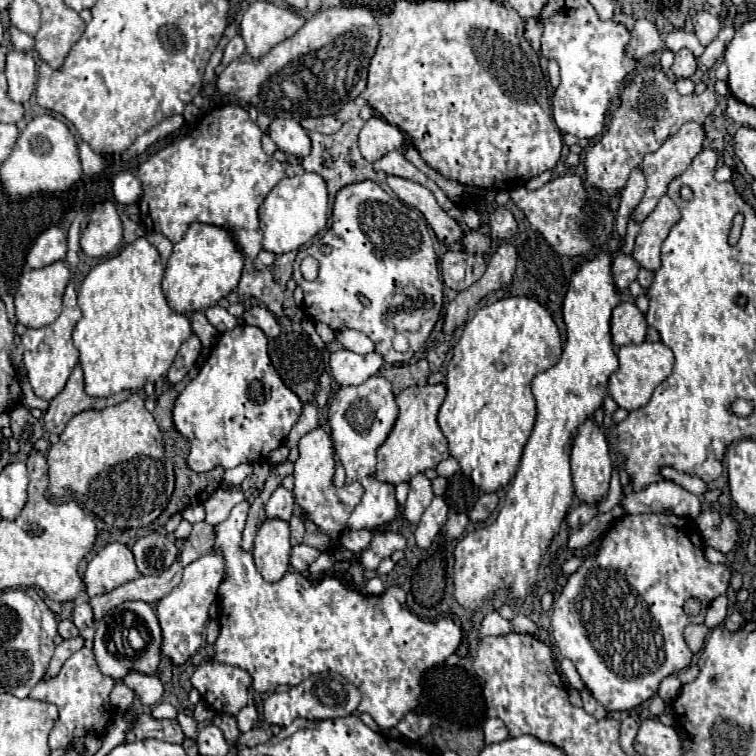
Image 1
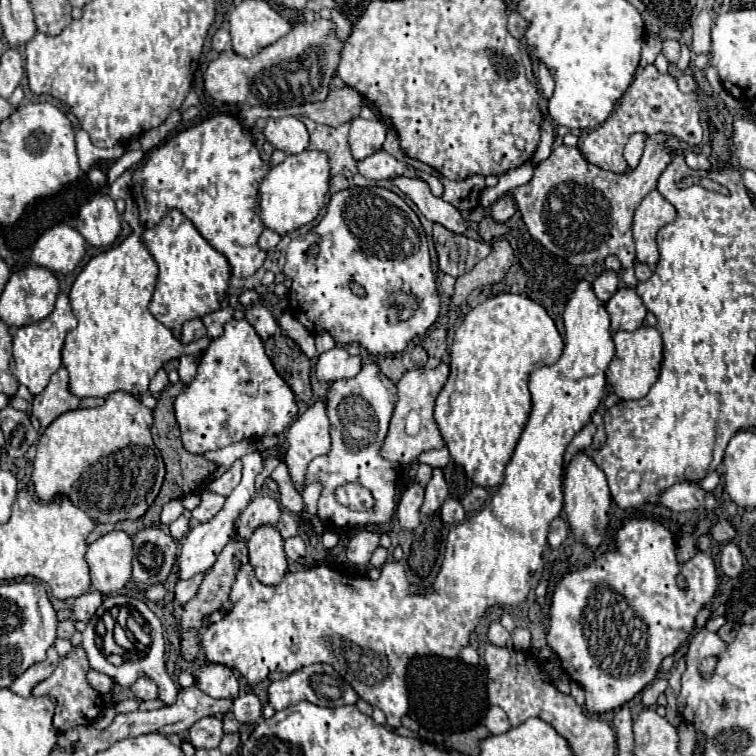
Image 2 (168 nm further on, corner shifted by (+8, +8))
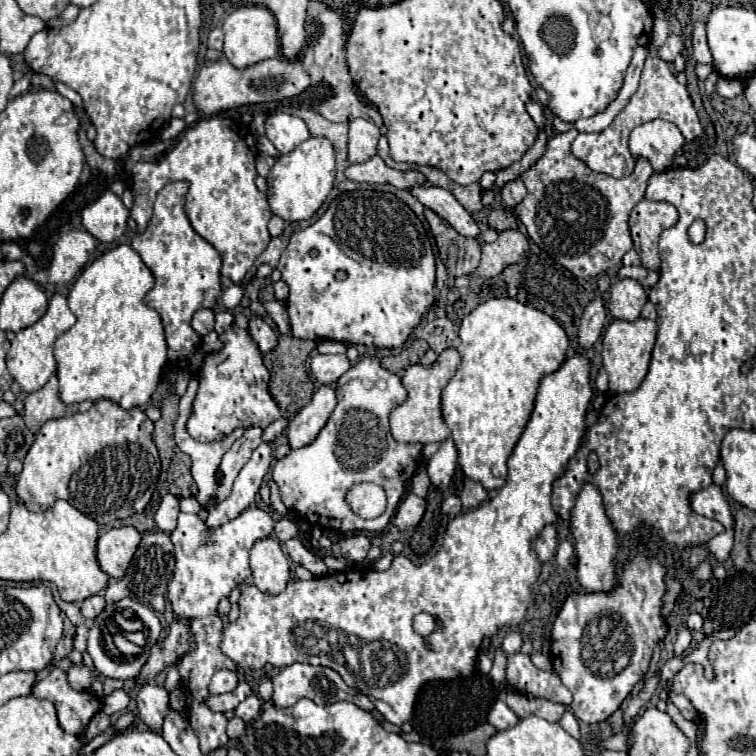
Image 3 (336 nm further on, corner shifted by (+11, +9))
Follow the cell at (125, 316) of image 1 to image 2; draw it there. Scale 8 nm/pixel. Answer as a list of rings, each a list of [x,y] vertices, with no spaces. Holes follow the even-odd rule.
[[[133,198],[126,199],[126,208],[122,217],[133,227],[133,233],[121,245],[95,255],[77,275],[69,293],[71,307],[79,325],[67,333],[65,345],[61,349],[61,357],[63,357],[63,367],[69,373],[69,391],[79,399],[107,397],[115,391],[141,395],[149,389],[149,381],[153,379],[153,375],[169,359],[183,355],[183,343],[175,339],[173,333],[165,325],[161,325],[149,311],[149,301],[153,297],[153,289],[157,281],[157,263],[141,241],[143,225],[139,223],[139,213]]]

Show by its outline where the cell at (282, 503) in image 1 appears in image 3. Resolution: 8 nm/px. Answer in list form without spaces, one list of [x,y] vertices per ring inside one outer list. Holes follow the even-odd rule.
[[[250,506],[246,508],[236,520],[216,528],[208,530],[204,522],[196,514],[178,514],[178,526],[170,534],[174,542],[174,578],[168,584],[168,600],[172,604],[172,610],[176,616],[190,620],[190,626],[194,630],[196,638],[196,652],[184,656],[178,662],[178,672],[182,676],[182,686],[192,694],[194,704],[188,712],[188,722],[192,730],[196,732],[200,740],[200,750],[204,754],[226,746],[226,716],[220,712],[212,712],[202,702],[208,698],[208,682],[214,676],[214,672],[222,668],[236,670],[236,662],[232,662],[228,656],[220,652],[220,636],[222,636],[222,620],[216,612],[216,606],[220,598],[228,596],[240,582],[244,582],[250,576],[250,564],[248,564],[248,552],[252,544],[258,538],[270,536],[274,530],[272,516],[258,508]]]

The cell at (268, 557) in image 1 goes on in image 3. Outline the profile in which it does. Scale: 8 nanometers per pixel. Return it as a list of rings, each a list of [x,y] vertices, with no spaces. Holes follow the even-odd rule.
[[[260,538],[250,550],[252,582],[266,594],[280,594],[290,580],[288,558],[280,542],[274,538]]]

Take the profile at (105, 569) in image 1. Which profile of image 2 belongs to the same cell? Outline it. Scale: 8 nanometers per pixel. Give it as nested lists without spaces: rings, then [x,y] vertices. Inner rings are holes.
[[[111,531],[99,537],[87,549],[91,585],[103,595],[115,595],[131,579],[133,539],[123,531]]]

